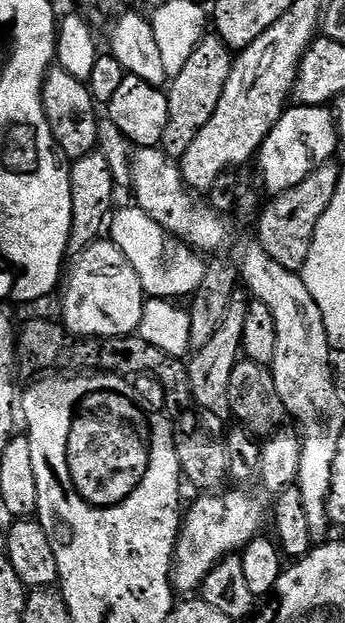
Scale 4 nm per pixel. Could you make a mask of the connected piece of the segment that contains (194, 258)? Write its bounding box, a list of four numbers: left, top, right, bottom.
[107,205,206,358]

